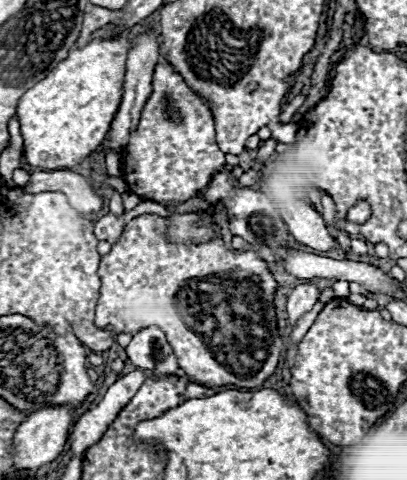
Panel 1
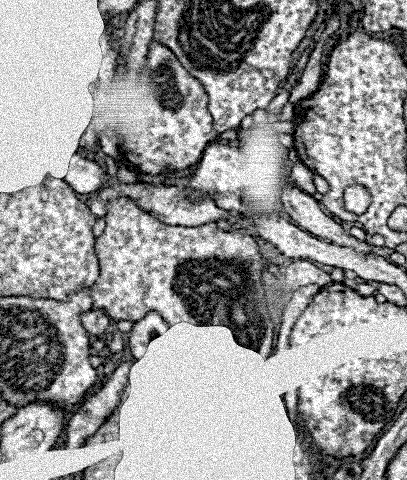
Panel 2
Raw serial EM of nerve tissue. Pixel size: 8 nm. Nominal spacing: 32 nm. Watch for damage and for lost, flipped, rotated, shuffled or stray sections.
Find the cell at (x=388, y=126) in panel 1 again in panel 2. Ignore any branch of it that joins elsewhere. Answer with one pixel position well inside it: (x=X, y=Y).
(x=354, y=131)

